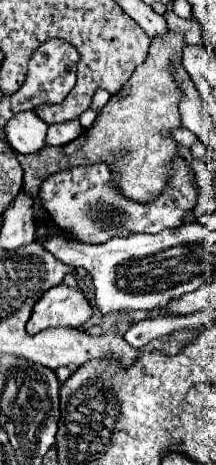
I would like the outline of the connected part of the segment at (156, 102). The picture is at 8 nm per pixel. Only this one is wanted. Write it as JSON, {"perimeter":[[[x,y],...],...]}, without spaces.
{"perimeter":[[[167,30],[165,34],[157,34],[151,40],[149,56],[133,76],[125,82],[125,86],[111,96],[107,106],[95,118],[93,126],[77,140],[59,146],[59,148],[43,148],[37,154],[23,156],[19,154],[19,162],[25,170],[23,192],[33,200],[35,224],[37,224],[37,240],[47,238],[49,234],[65,234],[59,226],[55,226],[45,214],[41,206],[39,188],[41,182],[55,172],[69,170],[73,166],[93,166],[97,162],[109,162],[111,166],[111,186],[121,192],[125,198],[149,204],[157,200],[165,188],[169,188],[169,174],[173,174],[171,162],[181,158],[179,144],[173,138],[173,130],[181,128],[181,116],[177,114],[177,102],[181,102],[181,90],[173,86],[173,72],[169,70],[169,62],[181,64],[181,50],[185,50],[185,34],[177,34]]]}

